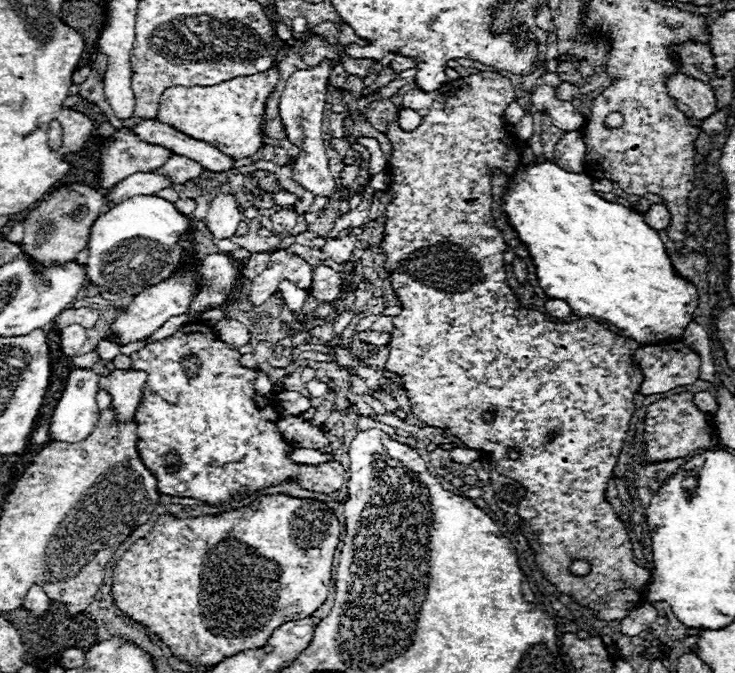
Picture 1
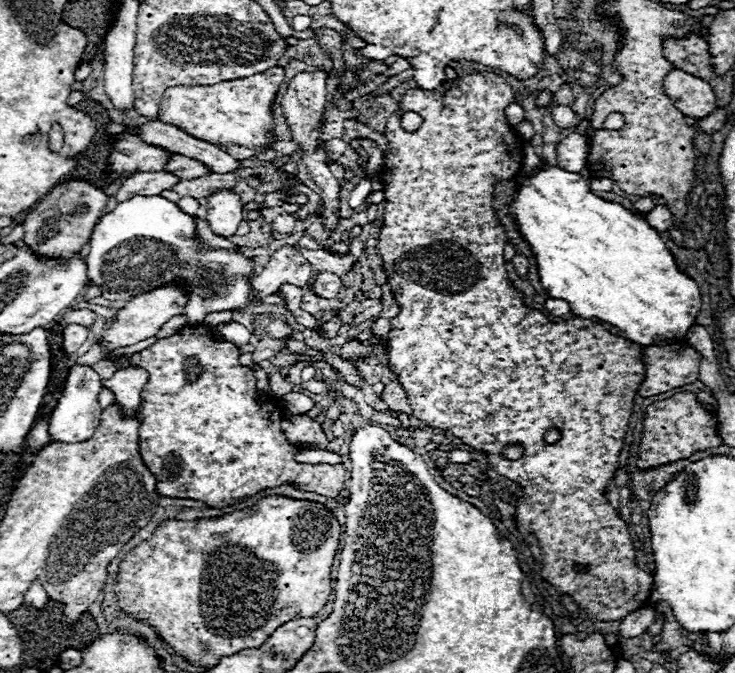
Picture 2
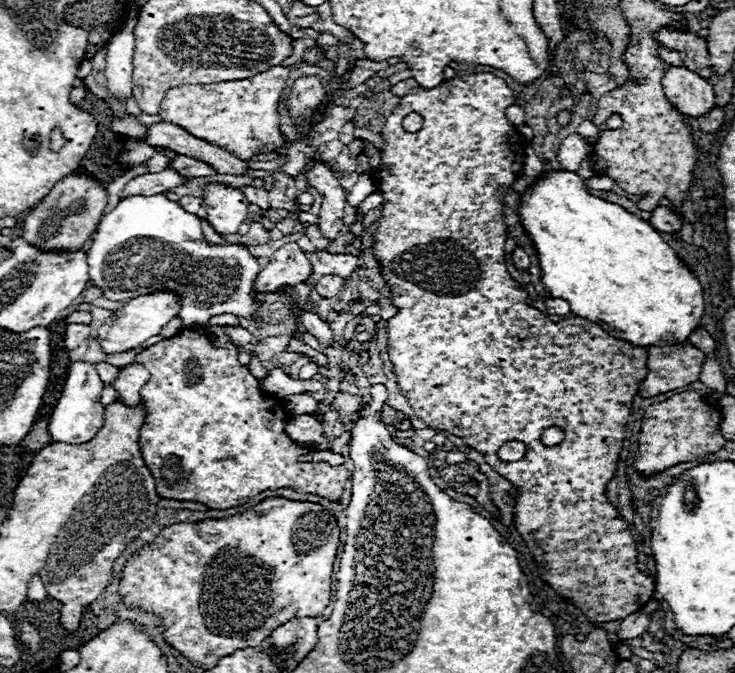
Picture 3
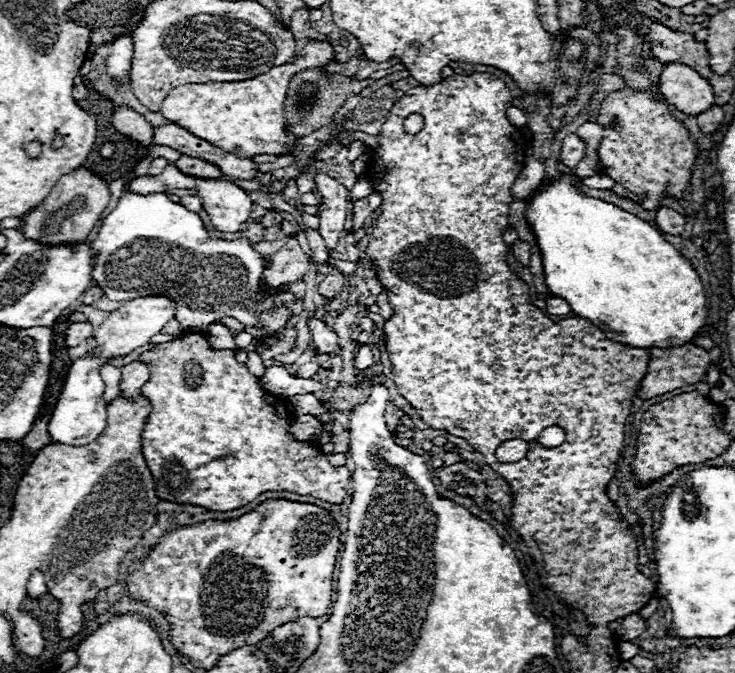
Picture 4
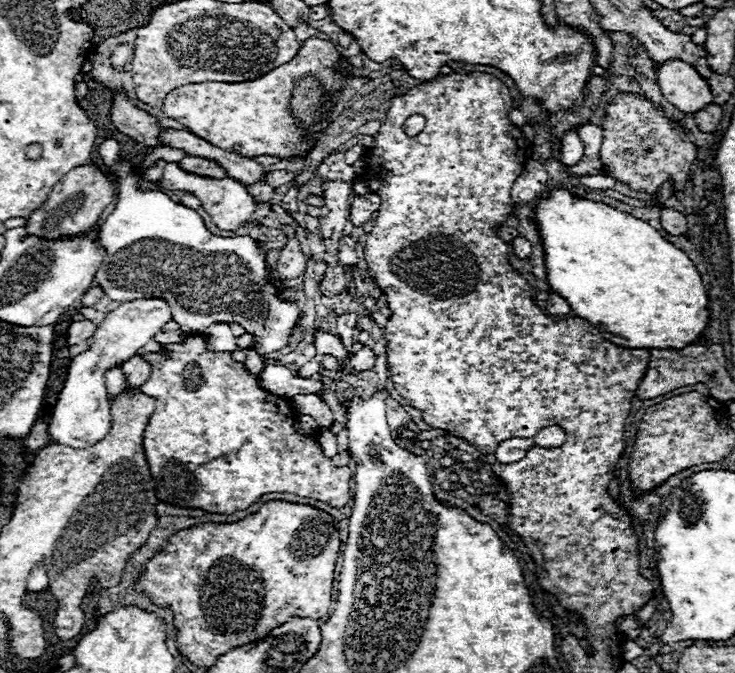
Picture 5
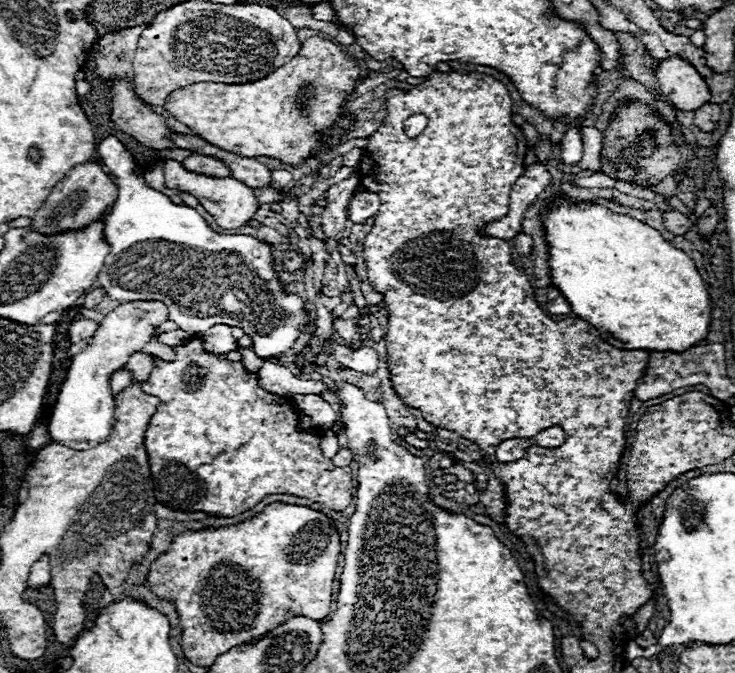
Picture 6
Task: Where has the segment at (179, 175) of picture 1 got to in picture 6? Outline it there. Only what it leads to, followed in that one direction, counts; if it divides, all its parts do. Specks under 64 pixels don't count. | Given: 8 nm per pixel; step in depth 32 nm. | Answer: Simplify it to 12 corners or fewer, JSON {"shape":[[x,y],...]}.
{"shape":[[210,156],[182,160],[188,172],[230,176],[230,170]]}

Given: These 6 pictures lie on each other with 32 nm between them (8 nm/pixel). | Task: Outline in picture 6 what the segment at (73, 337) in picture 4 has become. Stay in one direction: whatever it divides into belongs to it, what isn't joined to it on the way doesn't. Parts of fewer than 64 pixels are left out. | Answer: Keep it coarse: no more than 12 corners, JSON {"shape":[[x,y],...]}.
{"shape":[[94,320],[70,324],[70,344],[92,338],[98,324]]}

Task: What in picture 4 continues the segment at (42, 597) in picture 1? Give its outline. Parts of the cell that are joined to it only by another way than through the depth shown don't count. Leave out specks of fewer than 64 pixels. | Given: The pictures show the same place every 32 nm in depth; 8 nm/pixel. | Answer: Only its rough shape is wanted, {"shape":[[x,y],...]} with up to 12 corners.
{"shape":[[36,570],[28,580],[28,596],[40,598],[46,594],[44,574]]}

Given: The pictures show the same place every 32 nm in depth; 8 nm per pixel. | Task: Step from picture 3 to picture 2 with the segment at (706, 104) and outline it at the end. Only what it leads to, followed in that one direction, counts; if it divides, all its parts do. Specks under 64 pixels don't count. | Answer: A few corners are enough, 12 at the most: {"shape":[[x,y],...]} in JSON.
{"shape":[[672,70],[666,94],[690,118],[716,110],[708,82]]}

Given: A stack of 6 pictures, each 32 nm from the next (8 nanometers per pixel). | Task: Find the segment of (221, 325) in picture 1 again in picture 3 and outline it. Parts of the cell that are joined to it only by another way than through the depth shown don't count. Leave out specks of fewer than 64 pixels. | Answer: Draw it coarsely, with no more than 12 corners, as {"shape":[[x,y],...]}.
{"shape":[[224,326],[224,332],[238,348],[252,342],[242,326]]}

